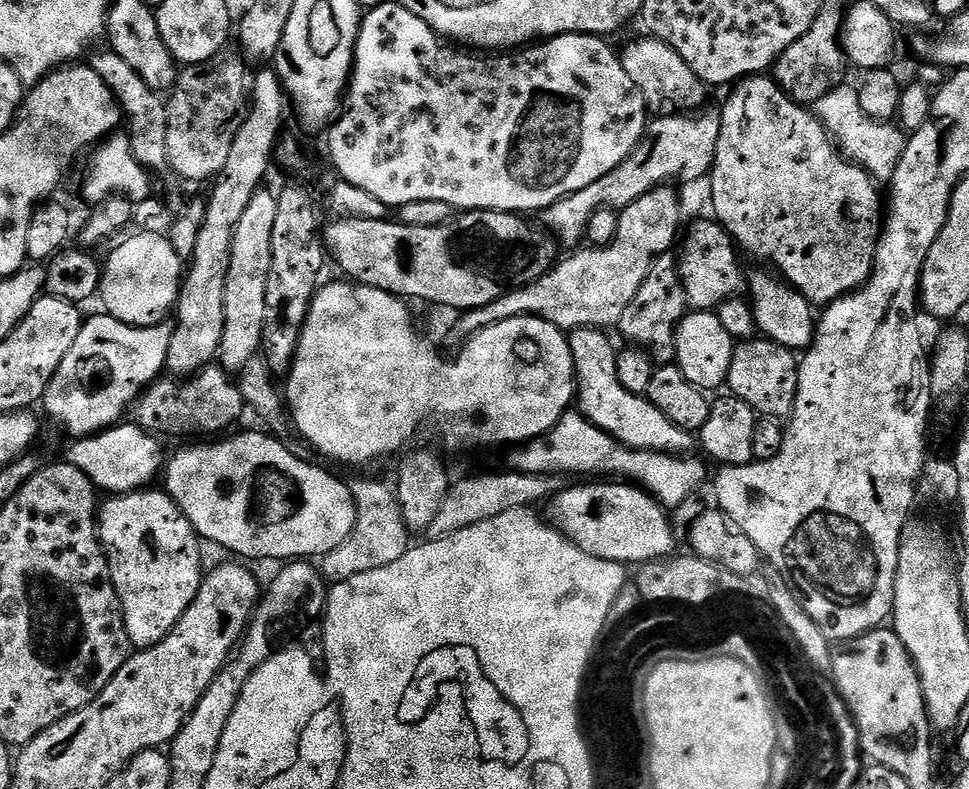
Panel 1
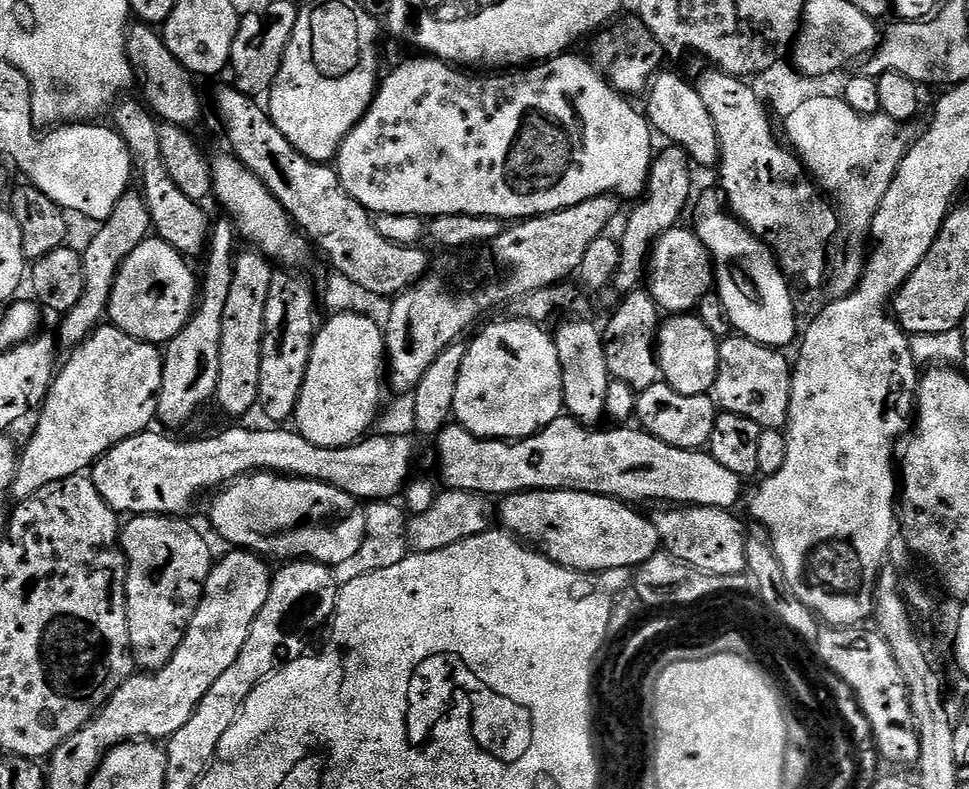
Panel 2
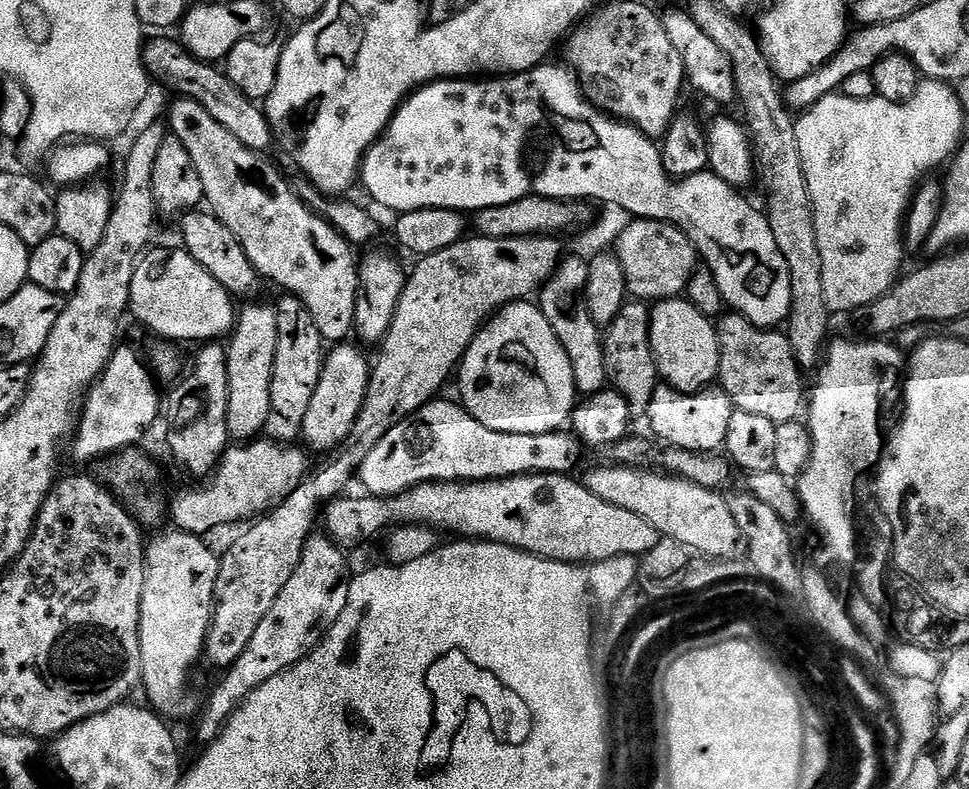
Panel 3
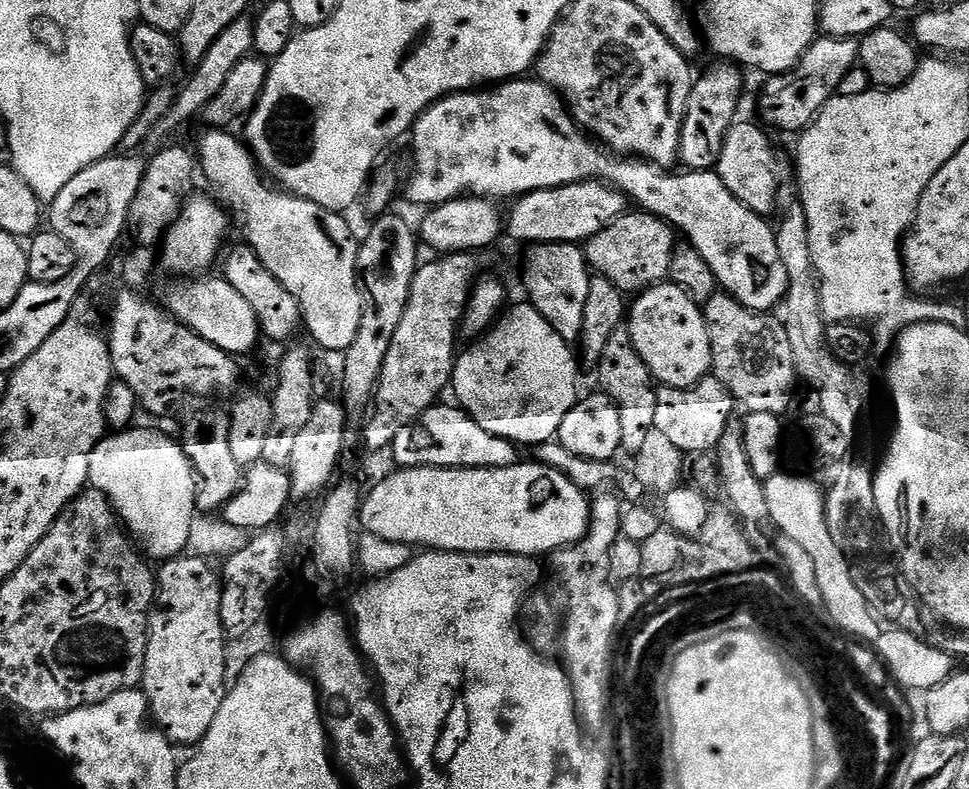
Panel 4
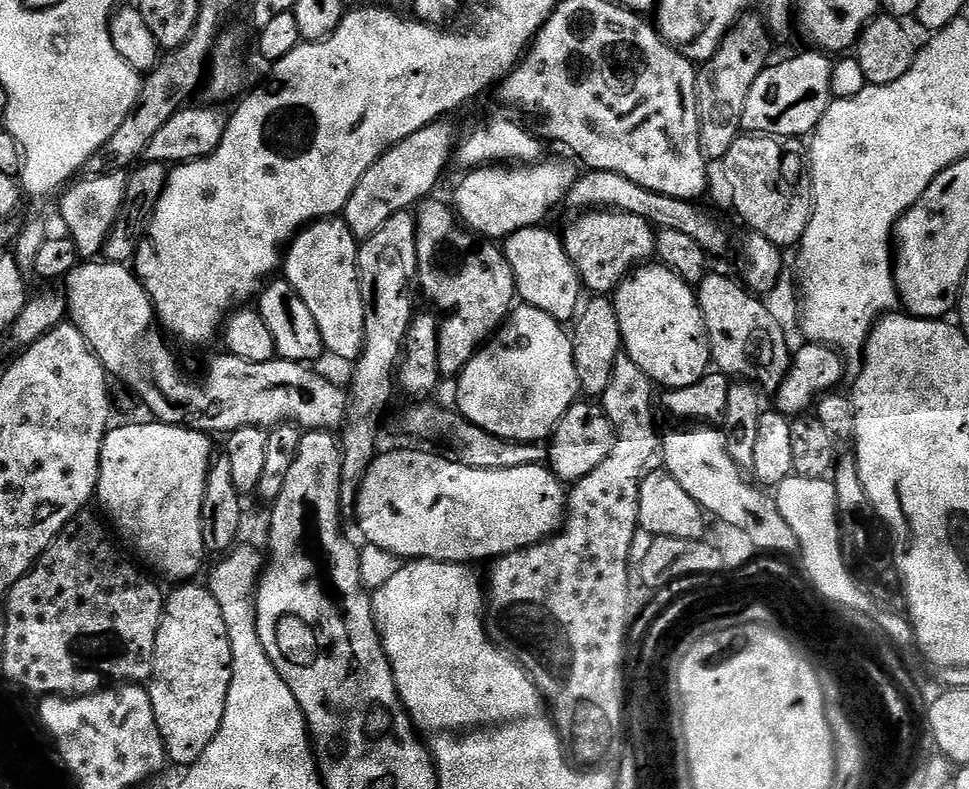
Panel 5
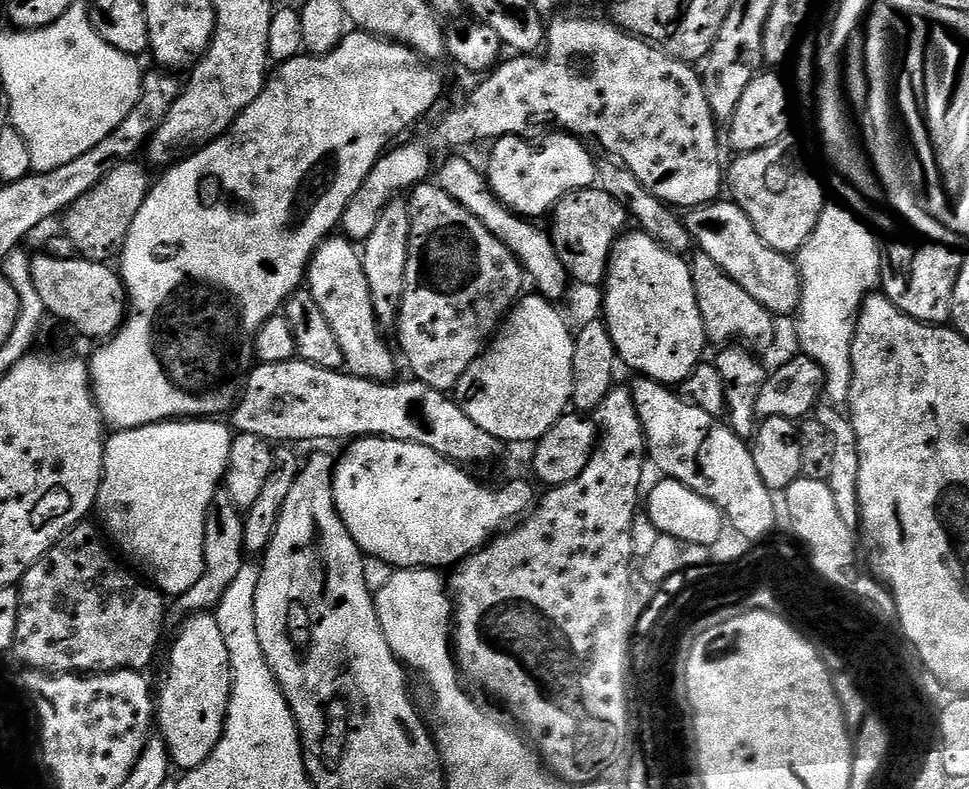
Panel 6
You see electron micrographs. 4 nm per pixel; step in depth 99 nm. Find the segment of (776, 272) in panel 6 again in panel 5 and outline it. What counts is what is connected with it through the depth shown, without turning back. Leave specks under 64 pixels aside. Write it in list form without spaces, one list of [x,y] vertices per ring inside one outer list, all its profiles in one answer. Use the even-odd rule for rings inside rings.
[[[588,170],[583,174],[577,175],[576,181],[572,183],[572,188],[568,191],[566,204],[575,210],[615,210],[618,212],[629,212],[638,214],[647,218],[648,223],[657,229],[665,228],[666,230],[682,230],[682,234],[687,234],[689,238],[694,238],[698,246],[702,246],[705,252],[715,254],[715,252],[724,252],[728,248],[728,232],[724,229],[724,224],[716,216],[711,216],[704,208],[699,208],[699,203],[690,200],[675,200],[666,194],[658,194],[638,186],[638,182],[630,182],[630,178],[622,178],[622,174],[614,174],[606,170],[597,172]]]

